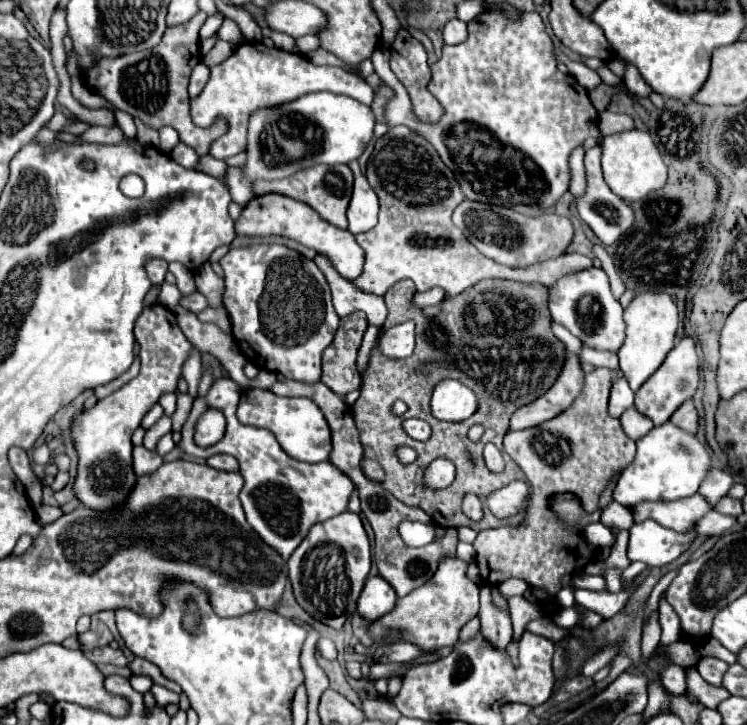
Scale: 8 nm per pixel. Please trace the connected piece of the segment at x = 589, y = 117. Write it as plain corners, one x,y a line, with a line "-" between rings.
486,10
482,12
480,16
476,16
474,20
468,22
468,40
462,42
462,44
456,44
456,46
444,46
442,48
442,56
440,60
434,64
432,68
432,80
428,84
428,90
430,94
444,106
446,114
442,116
442,120
436,124
436,126
424,126
420,124
418,120
414,120
412,112
410,112
410,98
406,94
406,90
402,88
402,84
394,82
390,84
394,88
394,98
390,98
384,106
384,118
386,118
386,124
388,126
396,126
396,124
408,124
412,130
420,132
434,148
436,152
440,154
442,162
454,172
464,196
468,200
478,200
478,202
488,202
488,204
496,204
496,206
516,206
516,204
528,204
528,206
540,206
542,210
548,210
548,208
554,208
556,202
570,190
570,164
568,164
568,158
572,154
574,148
578,148
580,144
584,144
586,138
594,138
594,140
600,140
602,138
602,132
598,128
598,112
596,108
592,106
590,98
588,98
588,92
568,74
562,74
558,68
556,68
556,60
552,56
552,40
542,24
542,18
538,16
538,12
524,12
522,14
522,20
520,22
510,22
506,16
502,16
500,12
496,10

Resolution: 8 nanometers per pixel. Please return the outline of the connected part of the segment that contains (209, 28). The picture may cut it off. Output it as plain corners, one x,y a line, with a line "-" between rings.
208,18
206,24
200,28
200,40
206,40
206,38
212,38
212,34
218,30
218,24
222,24
224,18

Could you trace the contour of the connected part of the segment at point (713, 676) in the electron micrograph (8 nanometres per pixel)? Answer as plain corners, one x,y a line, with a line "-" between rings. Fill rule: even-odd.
704,656
704,658
700,658
696,662
696,670
712,686
720,686
722,684
722,676
724,676
726,668
728,668
726,662
722,662
718,658
712,658
712,656

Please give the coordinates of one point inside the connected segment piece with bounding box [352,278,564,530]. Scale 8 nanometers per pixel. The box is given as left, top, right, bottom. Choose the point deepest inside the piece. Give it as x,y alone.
486,349

